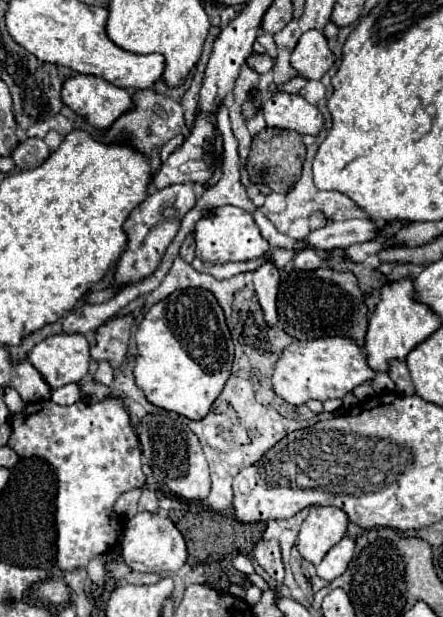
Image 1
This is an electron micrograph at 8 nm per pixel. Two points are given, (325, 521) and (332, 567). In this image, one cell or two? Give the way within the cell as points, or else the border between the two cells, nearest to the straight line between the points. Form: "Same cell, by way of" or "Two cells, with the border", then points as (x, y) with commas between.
Two cells, with the border (316, 567), (323, 561), (323, 558), (327, 555), (327, 552), (329, 552), (329, 550), (333, 548), (335, 544), (338, 544), (347, 535)

